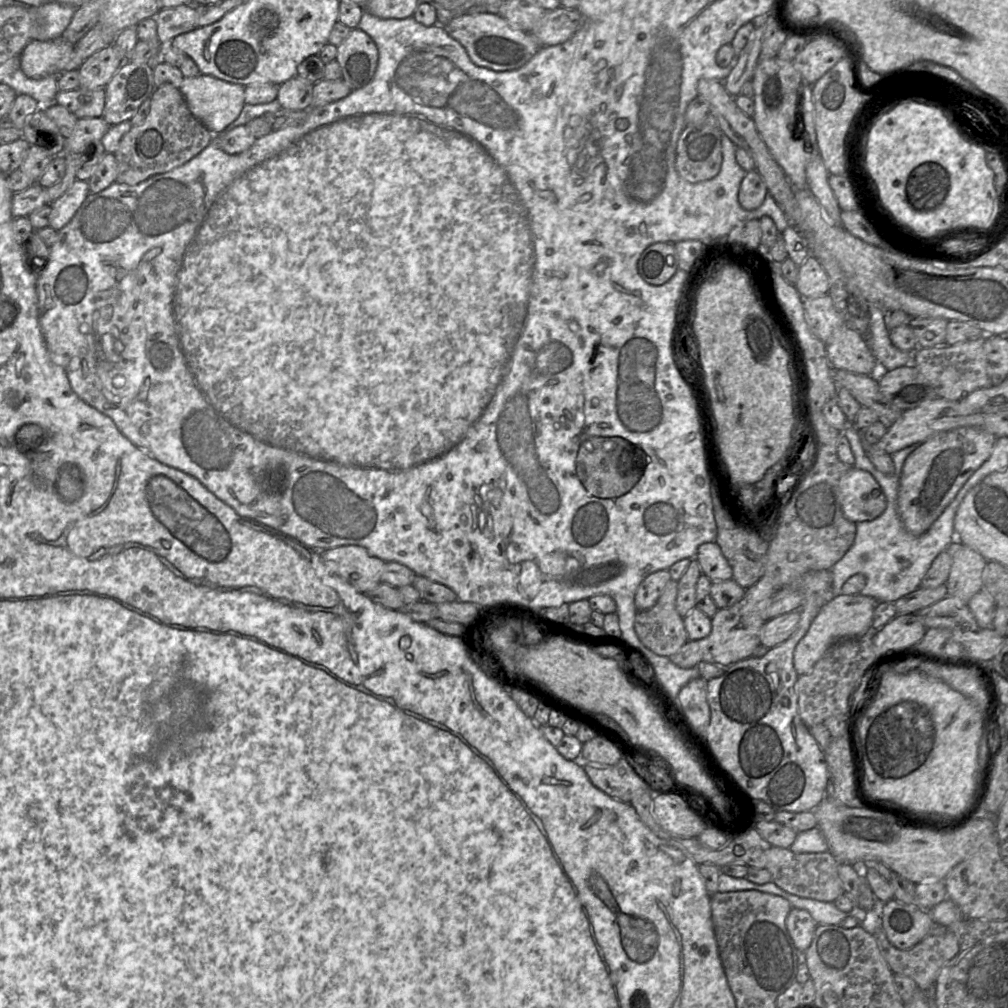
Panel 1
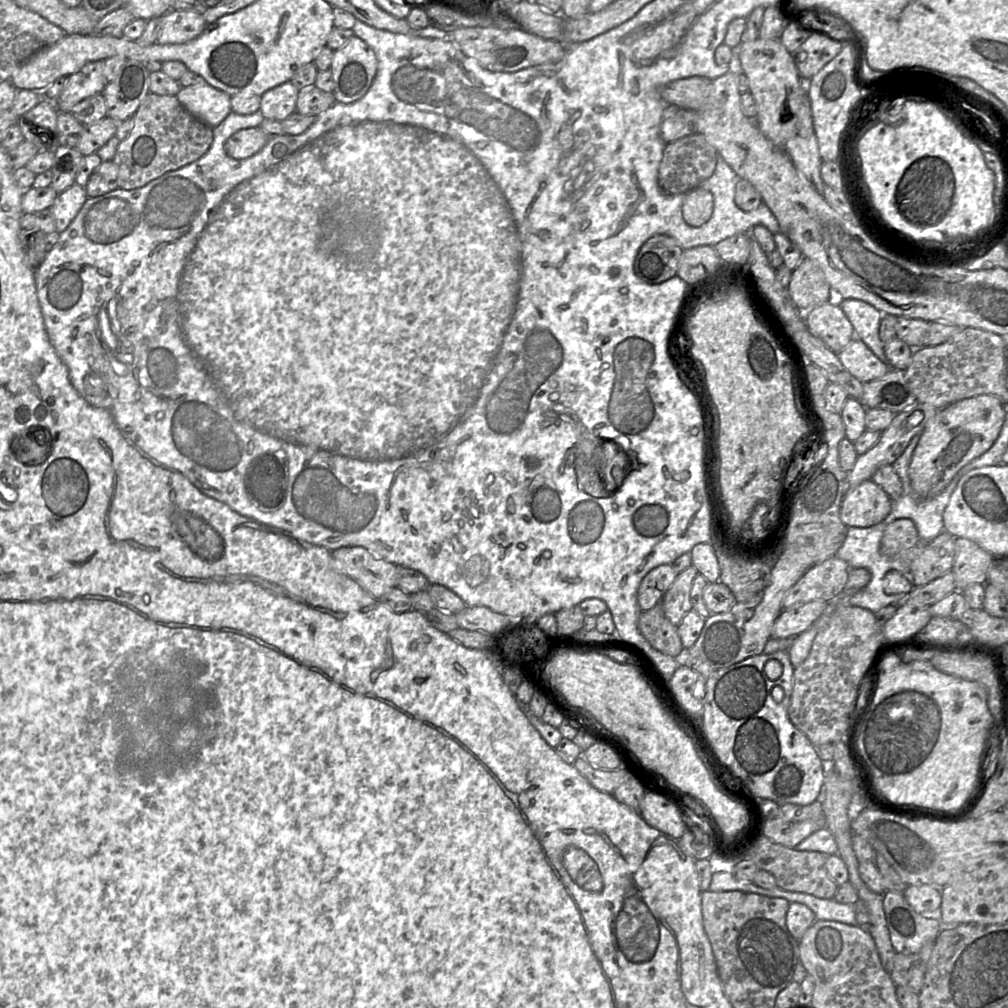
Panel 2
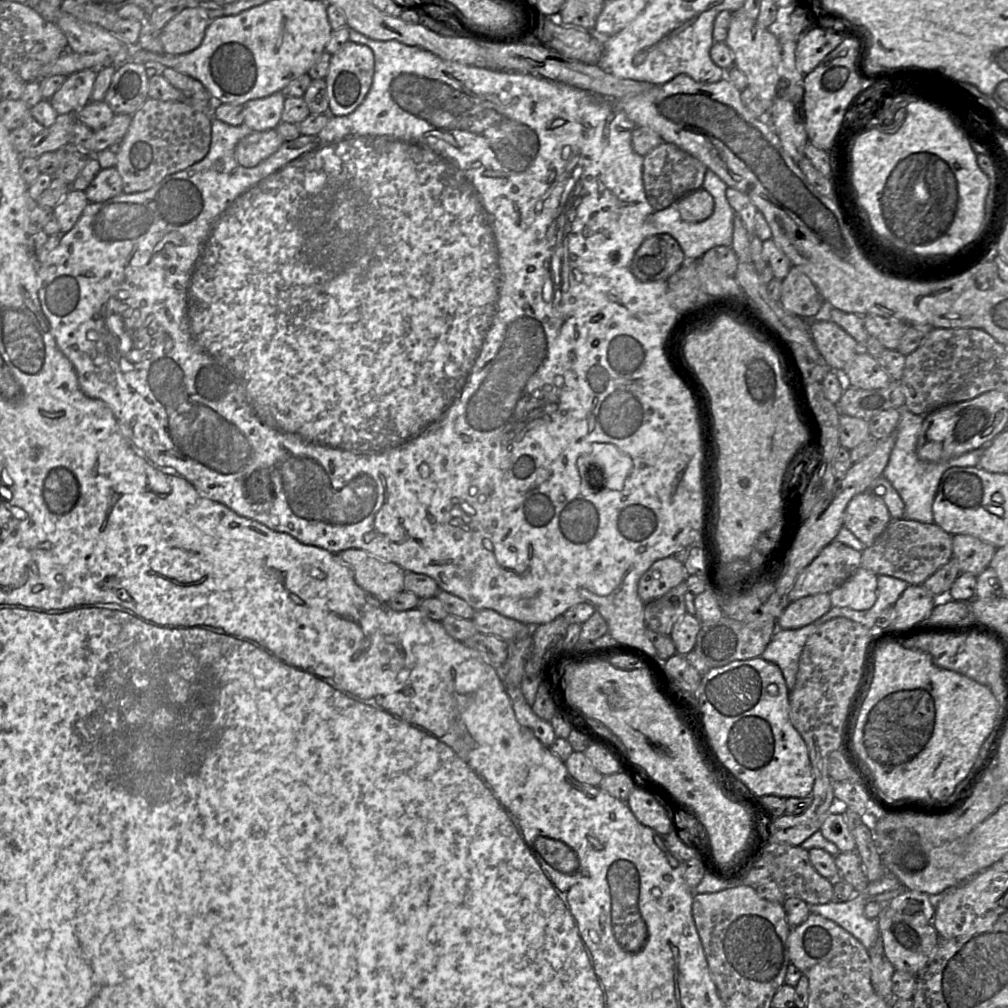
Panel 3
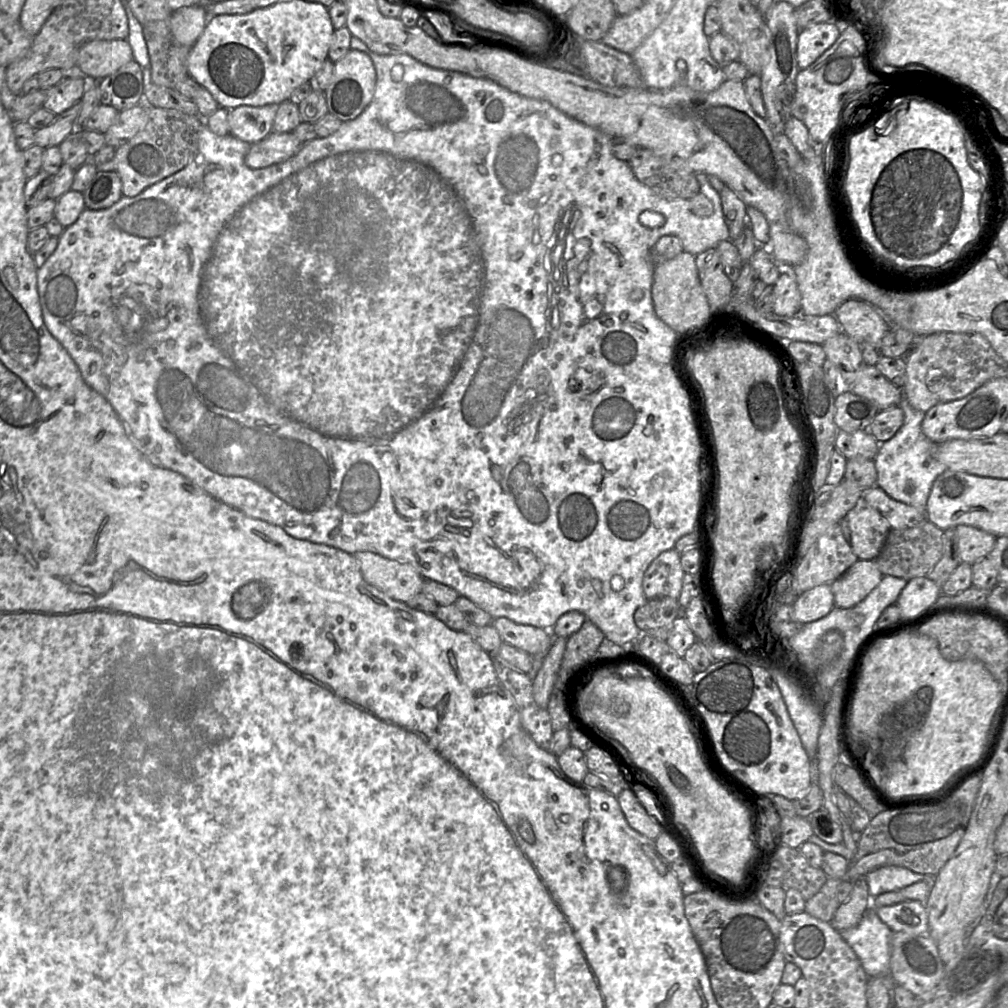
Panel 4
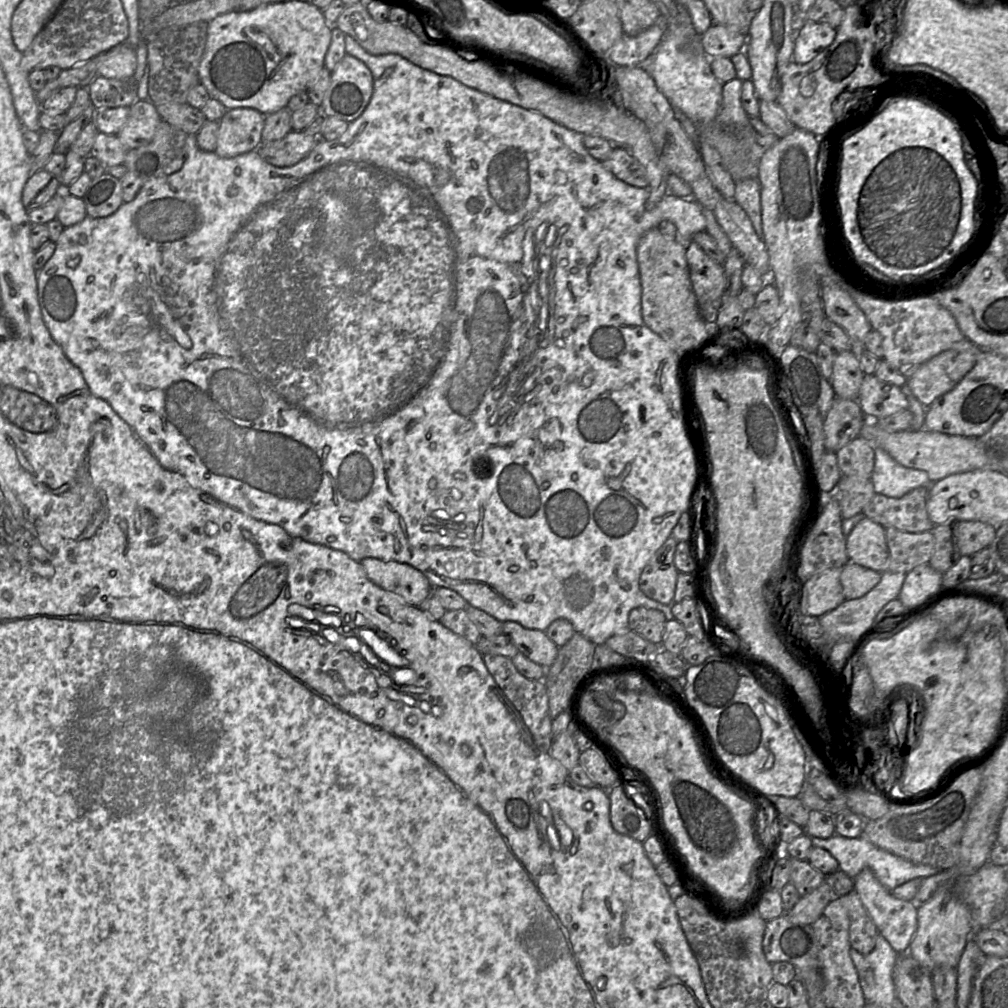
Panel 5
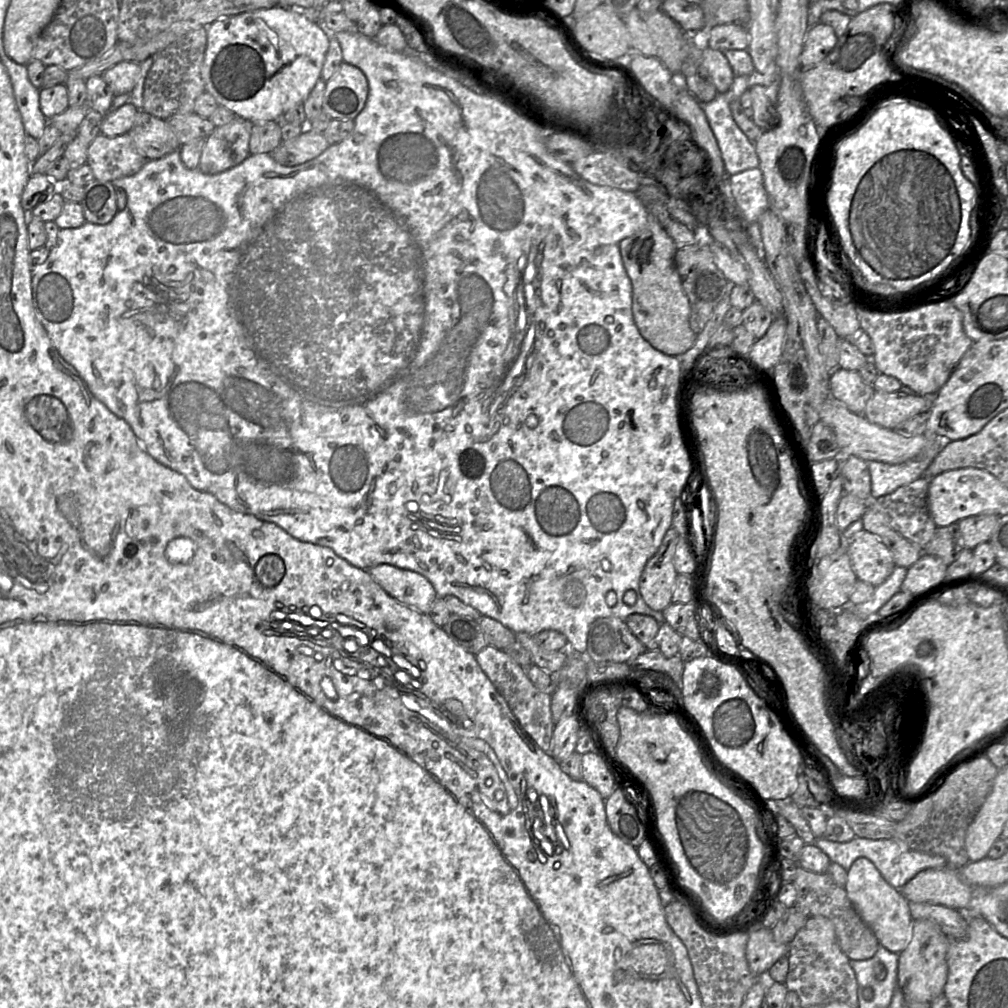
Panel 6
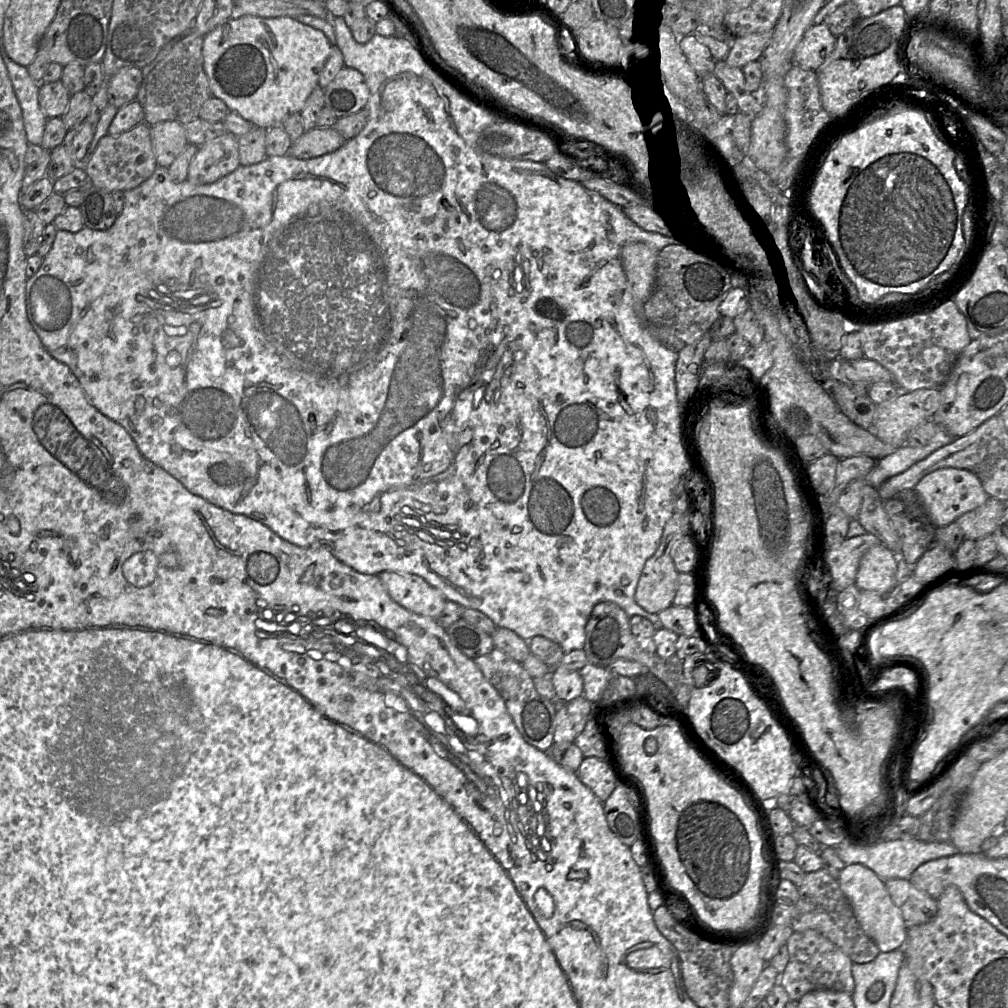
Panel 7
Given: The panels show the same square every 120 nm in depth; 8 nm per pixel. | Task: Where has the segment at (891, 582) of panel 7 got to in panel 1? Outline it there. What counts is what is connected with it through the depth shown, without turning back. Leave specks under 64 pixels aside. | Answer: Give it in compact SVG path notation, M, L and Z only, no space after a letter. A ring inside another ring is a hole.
M851 467L838 483L838 501L851 522L872 521L887 507L883 490L867 471Z

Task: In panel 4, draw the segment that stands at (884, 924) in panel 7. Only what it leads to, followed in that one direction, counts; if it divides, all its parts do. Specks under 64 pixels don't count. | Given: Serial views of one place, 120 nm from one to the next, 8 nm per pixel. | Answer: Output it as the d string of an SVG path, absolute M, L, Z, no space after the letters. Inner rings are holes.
M905 900L895 905L876 908L875 912L892 932L928 934L928 913L925 905L919 901Z

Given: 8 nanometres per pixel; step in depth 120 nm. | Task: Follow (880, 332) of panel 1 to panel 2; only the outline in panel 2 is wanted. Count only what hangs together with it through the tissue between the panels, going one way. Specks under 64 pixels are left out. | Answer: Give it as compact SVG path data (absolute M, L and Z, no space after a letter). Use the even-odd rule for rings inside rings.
M833 297L828 302L839 306L859 338L883 363L887 363L884 345L879 338L879 326L883 314L872 305L856 300Z

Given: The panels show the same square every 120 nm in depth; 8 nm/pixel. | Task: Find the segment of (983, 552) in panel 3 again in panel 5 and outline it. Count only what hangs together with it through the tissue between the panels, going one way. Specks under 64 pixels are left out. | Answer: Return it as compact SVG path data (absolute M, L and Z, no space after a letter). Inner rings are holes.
M961 520L952 524L961 556L970 556L989 547L996 535L996 527L977 520Z

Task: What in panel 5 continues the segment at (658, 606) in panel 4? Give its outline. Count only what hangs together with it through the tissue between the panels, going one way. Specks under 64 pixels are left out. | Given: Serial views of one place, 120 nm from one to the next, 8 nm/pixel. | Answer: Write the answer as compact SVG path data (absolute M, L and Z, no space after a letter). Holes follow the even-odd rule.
M646 607L634 608L628 616L629 629L656 645L662 643L666 621L661 611Z

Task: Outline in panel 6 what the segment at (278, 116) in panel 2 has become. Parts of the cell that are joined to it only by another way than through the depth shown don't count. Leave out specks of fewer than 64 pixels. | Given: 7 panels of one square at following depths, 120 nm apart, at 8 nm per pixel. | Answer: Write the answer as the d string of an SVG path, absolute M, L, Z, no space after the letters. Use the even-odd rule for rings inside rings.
M235 117L226 125L215 127L206 138L197 169L207 175L229 170L249 155L252 123Z

